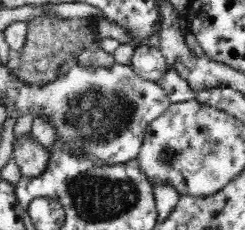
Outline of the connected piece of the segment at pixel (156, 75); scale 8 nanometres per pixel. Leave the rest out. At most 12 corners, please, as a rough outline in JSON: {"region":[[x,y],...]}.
{"region":[[156,45],[135,47],[130,65],[143,79],[164,81],[169,68]]}

